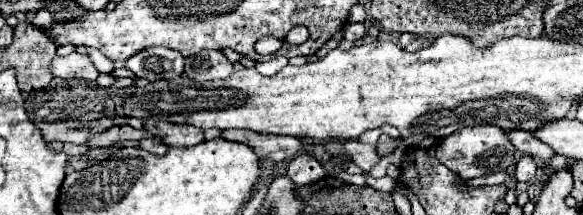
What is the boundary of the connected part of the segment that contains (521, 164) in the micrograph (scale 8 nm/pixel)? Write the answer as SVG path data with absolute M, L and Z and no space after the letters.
M522 156L520 160L518 160L518 164L516 164L516 172L514 172L514 176L516 176L516 180L518 182L528 182L534 174L536 174L536 162L534 162L534 158L532 156Z

